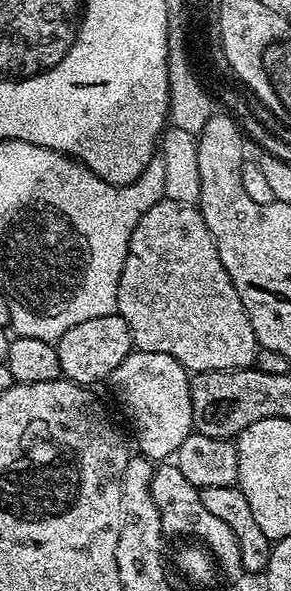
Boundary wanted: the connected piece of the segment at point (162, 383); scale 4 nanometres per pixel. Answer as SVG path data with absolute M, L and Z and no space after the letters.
M133 350L114 370L110 384L116 387L132 424L136 427L136 444L141 453L153 462L175 457L177 450L192 435L192 407L190 406L190 373L170 354Z

